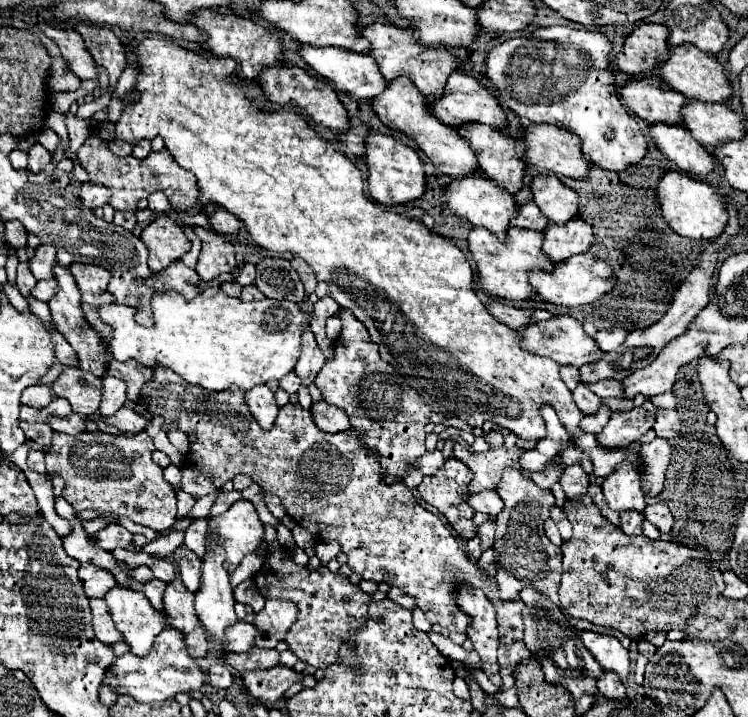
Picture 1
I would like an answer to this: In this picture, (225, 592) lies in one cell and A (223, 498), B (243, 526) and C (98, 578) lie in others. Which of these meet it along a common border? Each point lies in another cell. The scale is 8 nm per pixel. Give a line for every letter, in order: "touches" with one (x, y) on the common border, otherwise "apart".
A: apart
B: touches (224, 556)
C: apart

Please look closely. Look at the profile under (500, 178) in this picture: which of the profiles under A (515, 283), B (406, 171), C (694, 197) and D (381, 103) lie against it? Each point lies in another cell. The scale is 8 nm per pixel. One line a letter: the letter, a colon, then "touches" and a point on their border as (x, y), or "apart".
A: apart
B: apart
C: apart
D: touches (470, 146)

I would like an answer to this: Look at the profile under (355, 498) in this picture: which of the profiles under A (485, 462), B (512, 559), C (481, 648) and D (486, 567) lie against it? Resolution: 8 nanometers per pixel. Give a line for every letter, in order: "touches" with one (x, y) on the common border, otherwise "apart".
A: apart
B: touches (496, 588)
C: touches (464, 610)
D: touches (483, 573)

